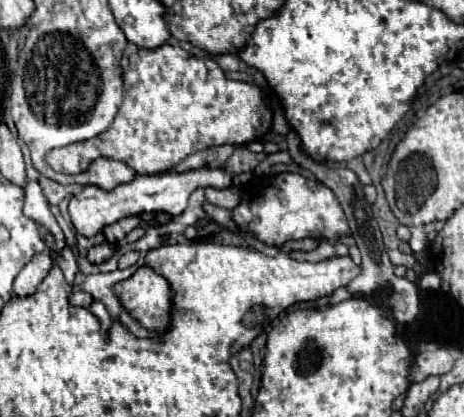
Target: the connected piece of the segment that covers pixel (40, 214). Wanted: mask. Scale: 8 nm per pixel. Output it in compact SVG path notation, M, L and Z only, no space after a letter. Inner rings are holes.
M28 180L26 186L24 186L24 192L26 192L24 214L34 220L34 222L46 226L46 228L52 232L52 236L54 236L54 246L56 246L58 250L62 250L62 248L66 246L66 240L64 240L64 234L62 234L60 226L58 226L56 220L54 220L54 214L50 212L48 200L46 200L40 184Z

